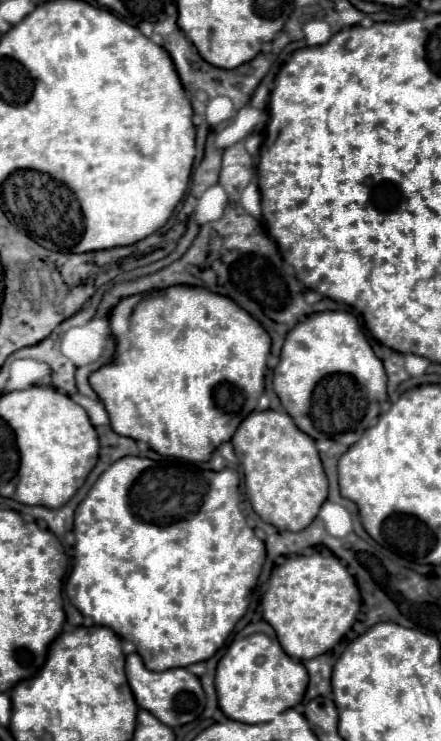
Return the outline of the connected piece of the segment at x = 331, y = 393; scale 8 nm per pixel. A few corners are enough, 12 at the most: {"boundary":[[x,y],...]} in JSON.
{"boundary":[[357,317],[287,333],[273,389],[309,437],[375,425],[387,375]]}

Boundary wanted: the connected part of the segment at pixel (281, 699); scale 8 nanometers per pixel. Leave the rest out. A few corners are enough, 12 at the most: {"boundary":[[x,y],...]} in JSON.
{"boundary":[[267,621],[233,637],[217,665],[221,711],[273,721],[309,677]]}

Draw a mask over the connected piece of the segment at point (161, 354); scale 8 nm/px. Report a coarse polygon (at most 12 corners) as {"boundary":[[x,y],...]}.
{"boundary":[[203,287],[123,299],[89,377],[115,433],[207,461],[271,337]]}

